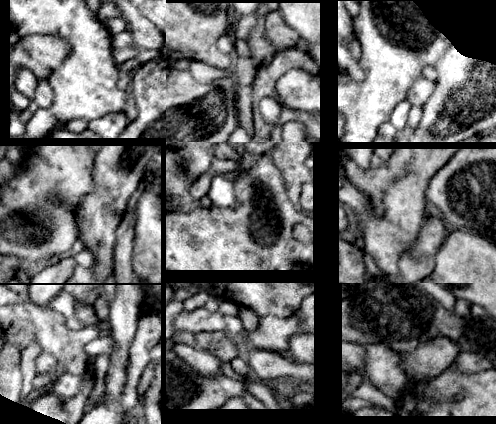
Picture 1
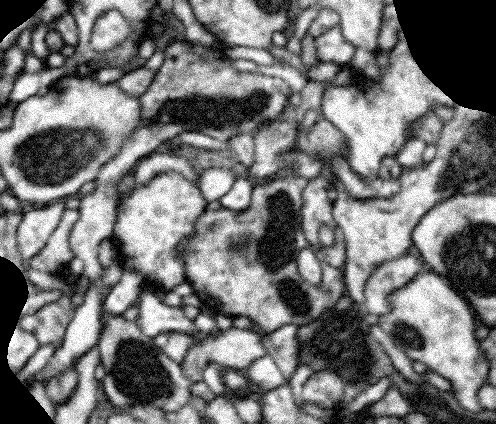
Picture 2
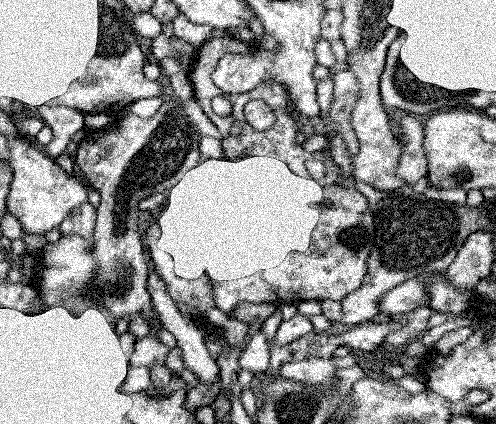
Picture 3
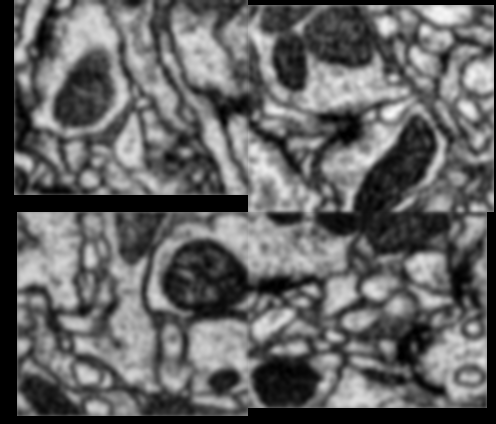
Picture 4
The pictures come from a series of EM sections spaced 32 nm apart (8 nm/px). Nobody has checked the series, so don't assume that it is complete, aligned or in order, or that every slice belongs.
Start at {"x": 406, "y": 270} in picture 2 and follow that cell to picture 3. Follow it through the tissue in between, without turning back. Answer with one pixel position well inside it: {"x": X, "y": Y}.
{"x": 413, "y": 165}

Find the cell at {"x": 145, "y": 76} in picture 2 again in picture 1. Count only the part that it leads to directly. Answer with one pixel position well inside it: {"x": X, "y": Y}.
{"x": 109, "y": 128}

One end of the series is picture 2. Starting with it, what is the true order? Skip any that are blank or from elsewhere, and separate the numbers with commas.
2, 4, 1, 3

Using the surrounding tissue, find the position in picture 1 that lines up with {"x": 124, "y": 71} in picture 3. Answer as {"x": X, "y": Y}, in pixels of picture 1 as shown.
{"x": 203, "y": 30}

